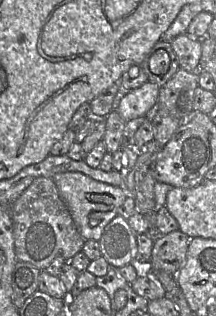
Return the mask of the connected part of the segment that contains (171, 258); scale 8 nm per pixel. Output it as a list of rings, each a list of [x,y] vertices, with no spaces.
[[[180,230],[156,234],[149,261],[152,271],[176,275],[185,261],[189,241],[190,238]]]

